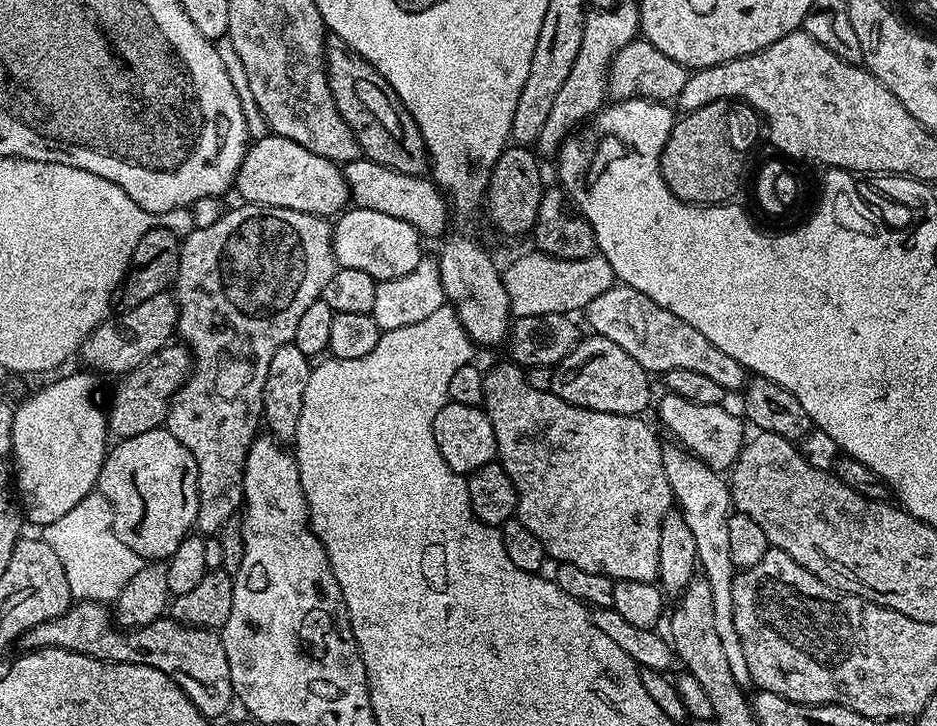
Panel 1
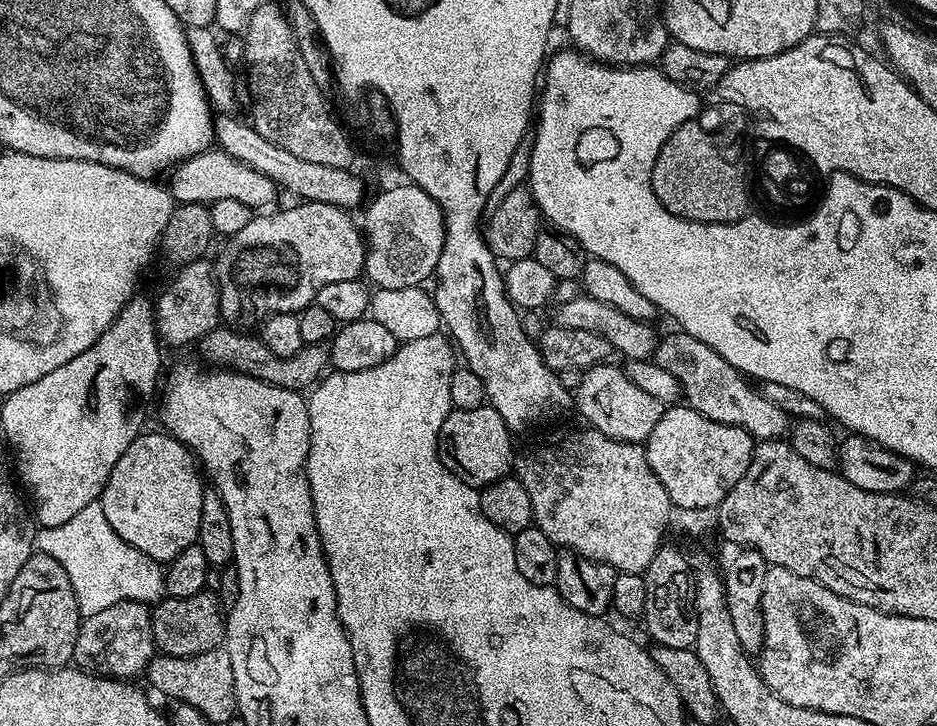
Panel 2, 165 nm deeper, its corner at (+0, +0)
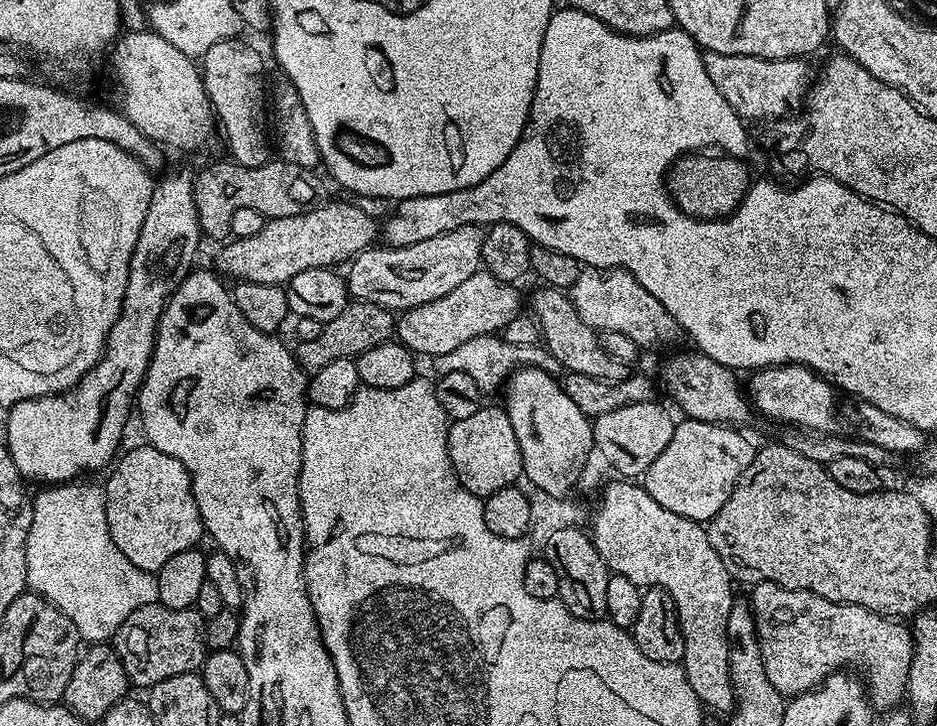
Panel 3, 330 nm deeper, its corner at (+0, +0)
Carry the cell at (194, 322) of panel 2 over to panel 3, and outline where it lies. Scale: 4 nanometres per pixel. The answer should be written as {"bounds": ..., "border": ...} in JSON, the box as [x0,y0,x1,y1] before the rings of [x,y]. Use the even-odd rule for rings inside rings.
{"bounds":[215,200,378,286],"border":[[[340,200],[333,204],[321,202],[309,212],[294,214],[294,218],[268,220],[262,230],[250,234],[250,238],[236,238],[225,243],[215,267],[225,277],[233,276],[236,282],[249,280],[286,286],[290,278],[302,274],[302,270],[336,268],[340,263],[351,261],[359,252],[373,247],[377,243],[376,236],[378,240],[378,224],[358,205],[343,204]]]}

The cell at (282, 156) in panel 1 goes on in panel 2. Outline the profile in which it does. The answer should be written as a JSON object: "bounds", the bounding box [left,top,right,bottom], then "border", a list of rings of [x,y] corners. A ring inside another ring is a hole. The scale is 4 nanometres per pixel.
{"bounds":[170,150,278,210],"border":[[[209,150],[198,156],[191,156],[171,169],[172,184],[170,191],[177,204],[203,204],[211,206],[222,198],[235,198],[237,202],[246,202],[253,210],[264,210],[267,204],[276,200],[278,185],[266,174],[238,162],[219,150]]]}

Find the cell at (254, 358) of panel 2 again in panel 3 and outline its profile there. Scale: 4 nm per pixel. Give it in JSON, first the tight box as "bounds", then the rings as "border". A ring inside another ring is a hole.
{"bounds":[294,300,397,374],"border":[[[352,300],[346,306],[346,310],[342,310],[342,314],[338,314],[338,318],[334,318],[322,326],[322,331],[317,336],[297,343],[294,355],[305,373],[311,374],[325,369],[330,362],[339,359],[353,359],[362,355],[366,350],[393,339],[396,331],[397,317],[394,315],[393,309],[383,308],[374,302],[365,300]]]}

